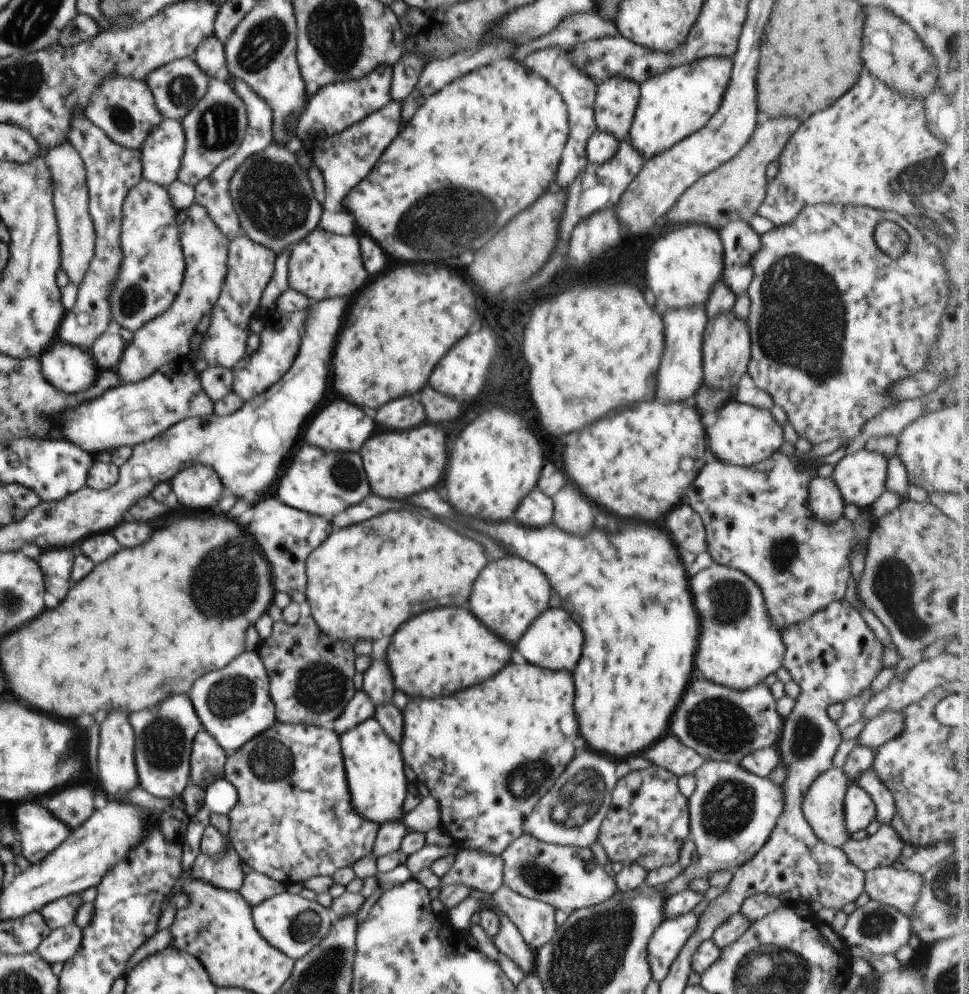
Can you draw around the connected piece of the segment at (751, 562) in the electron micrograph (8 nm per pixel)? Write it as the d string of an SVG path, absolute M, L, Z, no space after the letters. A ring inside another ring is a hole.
M776 451L771 457L768 457L761 463L749 467L722 464L722 462L714 460L712 464L706 464L706 466L702 468L702 472L700 472L698 478L694 480L694 484L688 488L688 496L686 496L686 500L688 500L687 503L703 520L707 534L707 551L710 553L713 563L742 571L760 587L766 608L769 610L770 618L780 633L784 633L789 627L788 625L794 625L808 620L814 613L825 609L831 602L844 599L844 594L846 594L846 590L848 590L848 578L850 578L850 573L852 573L849 565L849 554L851 553L852 547L860 541L866 541L868 546L874 526L874 521L872 521L869 516L869 510L861 510L860 518L854 522L850 522L844 516L830 525L825 525L823 522L818 521L809 509L809 490L807 489L807 484L809 480L816 475L817 469L818 467L813 471L800 470L800 468L798 468L798 462L796 462L795 454L784 456L784 454L780 454L779 451Z

